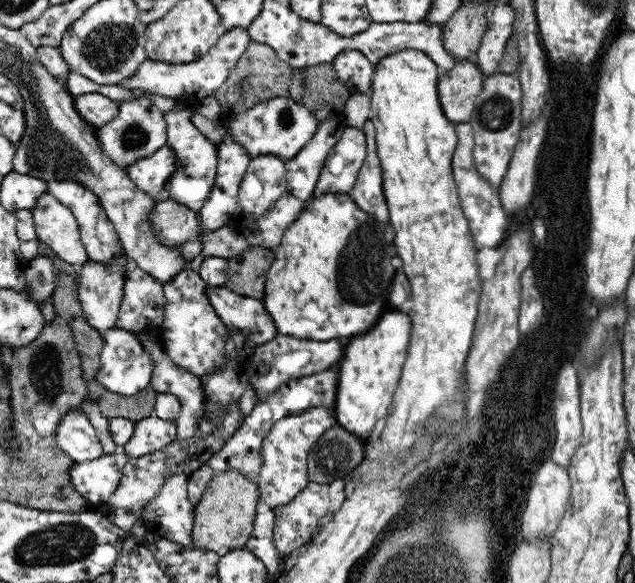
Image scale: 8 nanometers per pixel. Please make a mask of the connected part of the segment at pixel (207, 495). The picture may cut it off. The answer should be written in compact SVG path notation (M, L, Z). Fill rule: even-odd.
M237 469L215 474L194 506L191 538L195 547L205 552L215 551L219 556L243 547L253 535L253 521L260 500L257 477L249 479Z

